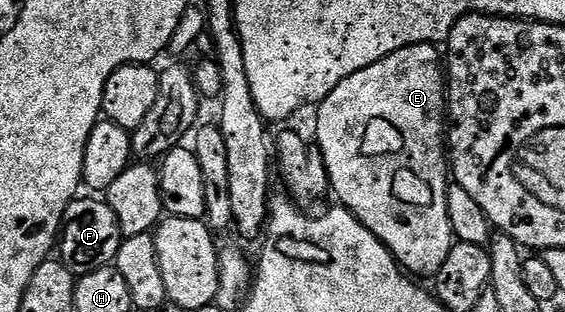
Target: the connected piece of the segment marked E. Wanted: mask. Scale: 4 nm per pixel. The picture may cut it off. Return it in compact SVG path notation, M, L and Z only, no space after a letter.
M436 44L403 47L387 55L387 59L379 59L379 63L371 63L371 67L363 67L363 71L355 71L355 75L343 79L343 83L339 83L339 87L335 87L335 91L331 91L331 95L327 95L327 99L323 99L315 109L317 113L315 142L321 149L326 163L332 196L337 196L341 200L338 202L344 208L350 209L359 219L359 223L363 223L363 227L367 227L371 235L375 235L391 250L398 265L417 279L436 278L443 263L447 263L447 255L455 244L451 219L447 215L447 191L451 184L451 169L447 164L447 73L443 68L442 50L440 53L437 49L440 48Z

